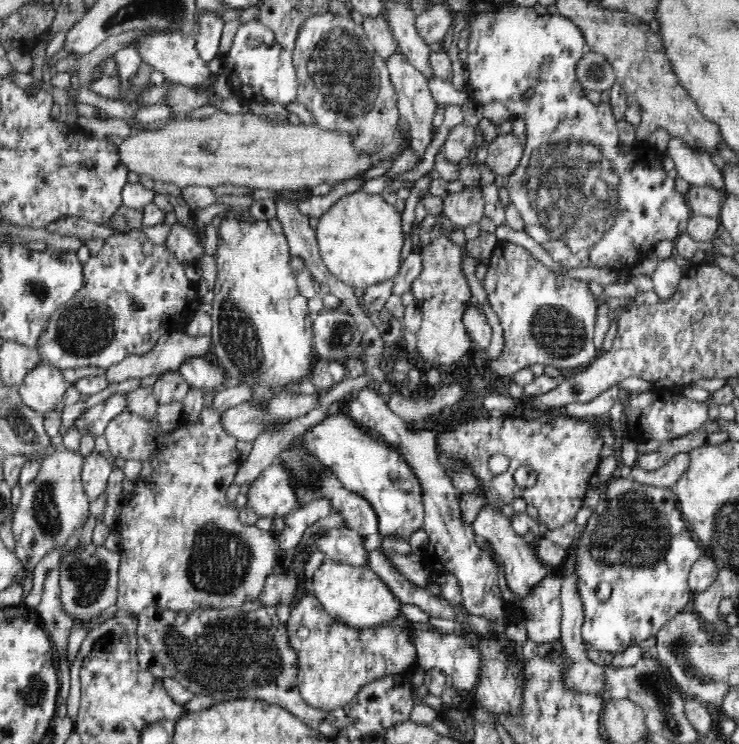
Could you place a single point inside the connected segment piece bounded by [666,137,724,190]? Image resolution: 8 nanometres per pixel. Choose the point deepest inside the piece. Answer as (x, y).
(697, 168)

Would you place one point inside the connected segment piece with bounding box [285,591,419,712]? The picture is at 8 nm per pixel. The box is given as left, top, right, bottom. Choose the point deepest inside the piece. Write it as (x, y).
(334, 662)

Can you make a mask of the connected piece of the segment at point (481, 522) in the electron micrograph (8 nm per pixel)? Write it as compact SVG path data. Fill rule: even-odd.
M484 507L471 526L478 536L488 539L496 559L503 562L508 588L510 588L521 601L522 598L526 598L526 596L532 592L532 588L536 588L536 586L553 571L536 556L534 546L526 543L524 537L516 534L510 520L501 512L495 511L492 507Z

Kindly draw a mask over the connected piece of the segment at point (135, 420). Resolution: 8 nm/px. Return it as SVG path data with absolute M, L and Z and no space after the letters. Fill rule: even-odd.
M212 406L201 410L198 414L197 422L194 425L188 420L184 424L180 422L180 425L169 434L166 434L166 436L160 434L160 430L161 428L159 428L156 417L152 421L148 421L146 418L142 418L133 412L124 410L109 422L104 432L107 447L110 449L112 456L115 456L115 458L122 457L124 459L134 458L142 463L142 469L136 478L135 493L125 499L121 515L119 516L118 531L122 545L118 550L120 553L120 566L118 568L117 611L128 610L128 612L138 615L144 608L148 607L168 608L170 611L178 611L180 613L198 611L202 607L214 609L228 609L229 607L233 607L238 609L244 602L252 602L261 595L265 580L268 578L268 575L272 574L278 558L276 556L276 537L273 532L258 529L255 525L243 525L238 519L239 512L235 504L233 506L228 503L228 487L233 483L238 467L242 462L240 453L236 449L237 439L228 434L224 427L222 427L221 413L212 409Z

